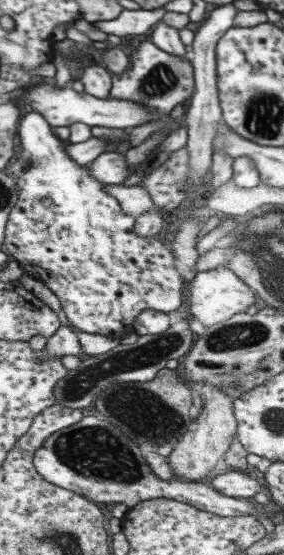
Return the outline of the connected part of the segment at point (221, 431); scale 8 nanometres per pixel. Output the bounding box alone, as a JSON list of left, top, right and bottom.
[166,385,237,482]

